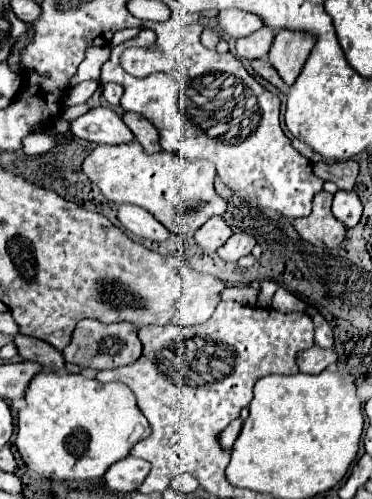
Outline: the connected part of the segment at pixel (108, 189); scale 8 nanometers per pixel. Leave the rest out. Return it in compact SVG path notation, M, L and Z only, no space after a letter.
M132 140L120 146L96 146L82 162L82 172L100 192L114 204L136 204L148 210L170 234L194 234L206 218L226 212L226 202L214 190L214 164L206 160L180 160L170 152L146 154L142 146Z

